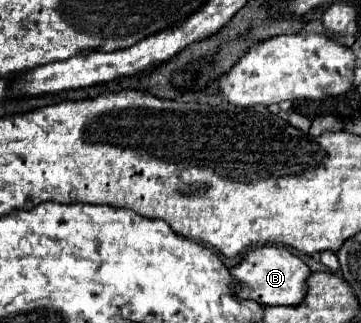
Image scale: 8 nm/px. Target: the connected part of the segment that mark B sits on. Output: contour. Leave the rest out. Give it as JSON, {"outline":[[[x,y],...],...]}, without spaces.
{"outline":[[[265,245],[253,247],[239,265],[229,269],[235,277],[235,291],[243,297],[251,297],[261,305],[297,305],[305,297],[305,281],[309,277],[309,267],[287,247]]]}

